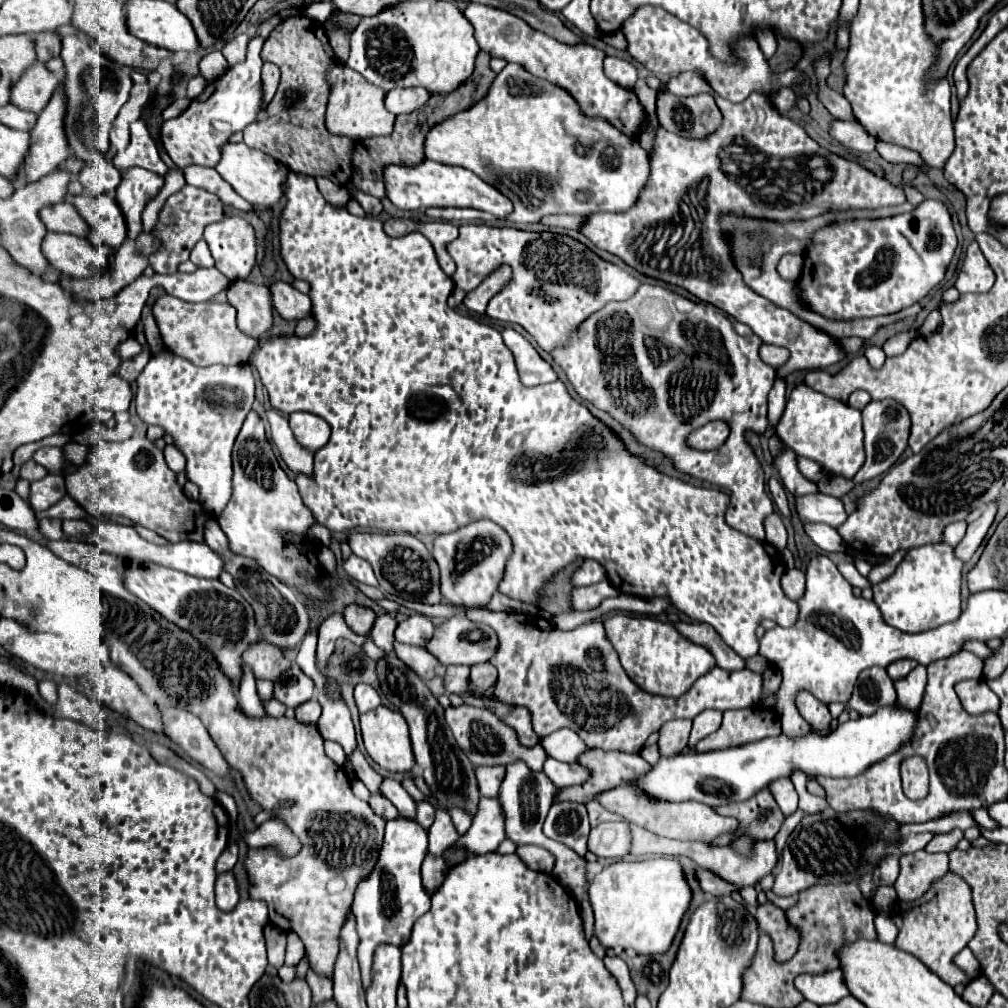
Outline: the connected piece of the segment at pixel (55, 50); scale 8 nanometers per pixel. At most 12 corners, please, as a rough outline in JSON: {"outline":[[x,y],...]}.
{"outline":[[57,32],[31,36],[39,62],[49,62],[61,52]]}

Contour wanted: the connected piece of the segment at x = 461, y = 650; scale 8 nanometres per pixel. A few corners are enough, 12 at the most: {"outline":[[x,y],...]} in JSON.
{"outline":[[453,616],[427,650],[445,666],[489,662],[499,638],[487,624]]}

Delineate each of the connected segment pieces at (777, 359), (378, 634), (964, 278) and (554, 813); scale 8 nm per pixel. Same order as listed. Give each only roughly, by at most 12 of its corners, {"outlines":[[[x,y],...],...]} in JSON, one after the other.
{"outlines":[[[763,344],[761,360],[781,368],[789,360],[789,350]],[[389,614],[375,620],[373,642],[391,654],[397,620]],[[967,248],[955,282],[961,294],[987,292],[995,282],[981,248]],[[555,802],[543,832],[587,852],[589,818],[585,804]]]}

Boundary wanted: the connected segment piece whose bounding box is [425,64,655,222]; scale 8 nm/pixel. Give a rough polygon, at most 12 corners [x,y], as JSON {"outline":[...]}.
{"outline":[[517,64],[427,134],[515,206],[627,212],[655,130],[627,140]]}

